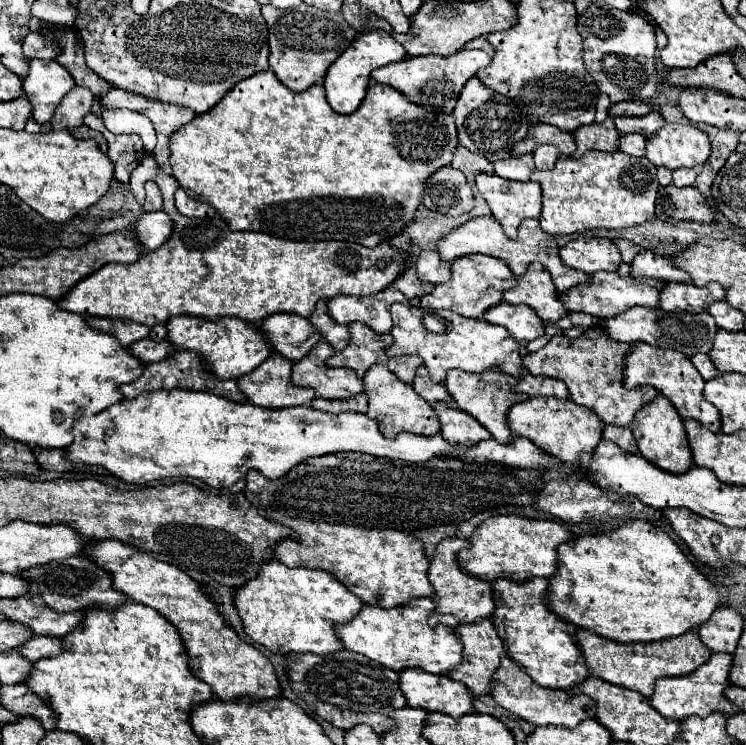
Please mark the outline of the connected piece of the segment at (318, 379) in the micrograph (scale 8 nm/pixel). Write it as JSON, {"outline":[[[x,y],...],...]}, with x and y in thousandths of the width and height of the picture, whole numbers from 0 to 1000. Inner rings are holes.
{"outline":[[[429,458],[413,479],[402,482],[391,493],[391,514],[399,519],[418,519],[426,533],[434,536],[464,536],[480,528],[488,528],[488,511],[472,501],[472,495],[445,495],[437,490],[437,482],[450,471],[440,466],[437,458]]]}

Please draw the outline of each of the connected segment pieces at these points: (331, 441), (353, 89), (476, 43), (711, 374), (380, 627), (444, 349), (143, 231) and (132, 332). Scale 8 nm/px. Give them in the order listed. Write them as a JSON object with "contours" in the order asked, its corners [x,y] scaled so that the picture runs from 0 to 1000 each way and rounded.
{"contours":[[[[247,522],[190,528],[123,560],[105,562],[99,570],[99,595],[88,605],[88,613],[97,621],[139,627],[158,643],[180,651],[260,640],[287,656],[298,656],[311,654],[335,630],[349,632],[359,643],[370,643],[416,613],[453,605],[483,605],[544,621],[571,621],[582,613],[609,611],[625,621],[662,619],[700,630],[737,630],[740,624],[751,624],[751,619],[702,587],[692,587],[678,597],[654,589],[619,605],[617,600],[601,597],[592,584],[560,587],[536,581],[531,589],[520,589],[509,581],[501,562],[472,552],[445,557],[413,544],[357,549],[338,541],[314,541],[279,525]]],[[[507,39],[507,42],[493,42],[477,50],[477,55],[442,87],[437,106],[434,106],[434,117],[437,117],[437,130],[442,144],[450,152],[475,152],[475,146],[485,138],[493,111],[496,111],[496,98],[512,87],[536,82],[544,77],[544,66],[525,52],[523,44]]],[[[641,50],[641,52],[627,55],[627,60],[622,60],[622,66],[646,66],[646,68],[651,68],[657,77],[662,74],[662,63],[657,60],[657,55],[654,55],[651,50]]],[[[930,477],[925,485],[928,485],[930,493],[936,495],[936,501],[944,506],[944,511],[962,506],[962,498],[960,498],[960,493],[954,490],[954,485],[952,485],[949,477]]],[[[552,804],[552,809],[536,812],[531,817],[509,817],[509,815],[488,812],[475,831],[469,831],[461,839],[448,839],[448,847],[458,860],[461,871],[485,877],[493,885],[525,901],[563,895],[574,903],[595,906],[617,893],[619,863],[614,860],[606,842],[574,839],[574,828],[579,820],[582,820],[582,812],[576,804]]],[[[528,407],[525,409],[528,439],[523,444],[528,452],[528,463],[517,474],[520,477],[560,477],[560,479],[566,479],[571,495],[576,498],[576,509],[582,514],[595,511],[598,501],[603,495],[646,501],[660,493],[668,493],[670,498],[686,503],[686,506],[697,506],[702,501],[700,479],[694,474],[697,463],[670,436],[660,436],[649,428],[625,428],[625,426],[614,423],[611,417],[592,415],[592,417],[584,417],[584,428],[595,434],[595,444],[582,447],[582,444],[571,442],[571,436],[568,436],[568,426],[574,420],[579,420],[579,417],[552,412],[547,407]]],[[[220,283],[193,286],[182,297],[180,307],[182,307],[185,323],[190,326],[190,332],[196,337],[206,337],[206,334],[212,334],[214,329],[220,329],[228,321],[228,315],[231,315],[231,294]]],[[[115,426],[115,434],[126,442],[134,442],[139,447],[153,450],[164,463],[177,463],[185,455],[193,455],[201,450],[204,439],[177,434],[177,431],[161,431],[161,428],[145,428],[145,426]]]]}

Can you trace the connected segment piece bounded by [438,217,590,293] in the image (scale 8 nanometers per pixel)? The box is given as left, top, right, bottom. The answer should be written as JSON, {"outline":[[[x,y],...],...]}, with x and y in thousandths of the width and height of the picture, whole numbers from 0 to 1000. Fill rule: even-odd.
{"outline":[[[641,291],[641,294],[633,294],[627,299],[622,299],[619,305],[609,307],[603,315],[598,315],[590,326],[587,326],[587,340],[595,350],[609,350],[614,345],[622,345],[622,342],[635,342],[635,340],[646,340],[646,342],[657,342],[657,345],[668,345],[673,350],[681,353],[681,358],[686,361],[689,369],[700,369],[705,366],[705,358],[716,350],[724,350],[729,353],[729,358],[737,364],[740,374],[743,374],[743,383],[751,393],[783,380],[791,374],[788,366],[777,366],[772,361],[761,361],[761,356],[756,356],[751,350],[751,342],[748,342],[751,332],[745,329],[743,318],[729,313],[724,307],[724,299],[721,294],[702,294],[697,307],[694,307],[694,321],[681,321],[676,315],[676,310],[670,307],[670,299],[662,294],[662,291]]]}

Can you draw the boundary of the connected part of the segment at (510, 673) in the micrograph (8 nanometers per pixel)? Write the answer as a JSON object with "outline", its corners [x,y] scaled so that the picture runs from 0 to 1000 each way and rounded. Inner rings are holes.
{"outline":[[[676,879],[670,885],[670,895],[665,898],[662,911],[660,911],[657,933],[670,949],[684,954],[689,962],[702,965],[718,976],[724,976],[724,973],[772,976],[777,968],[799,962],[799,946],[796,946],[796,941],[791,941],[791,936],[786,936],[786,933],[767,933],[764,936],[761,928],[732,925],[732,922],[718,919],[705,906],[705,901],[697,893],[692,893],[692,887],[686,887],[681,879]]]}

